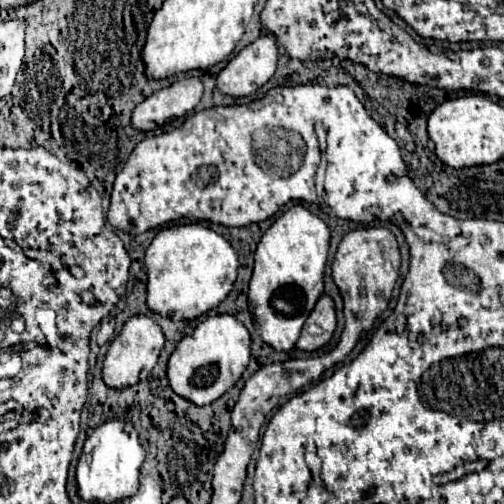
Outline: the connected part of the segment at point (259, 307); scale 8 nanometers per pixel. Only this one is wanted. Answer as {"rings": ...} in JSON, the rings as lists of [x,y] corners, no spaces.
{"rings":[[[294,206],[284,212],[258,242],[248,300],[254,308],[260,338],[274,350],[292,350],[296,346],[310,310],[324,292],[328,248],[328,224],[304,206]]]}

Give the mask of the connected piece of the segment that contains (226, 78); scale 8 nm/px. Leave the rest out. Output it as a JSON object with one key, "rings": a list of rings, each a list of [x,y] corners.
{"rings":[[[272,34],[260,36],[242,48],[218,74],[218,88],[228,96],[250,96],[276,72],[278,48]]]}

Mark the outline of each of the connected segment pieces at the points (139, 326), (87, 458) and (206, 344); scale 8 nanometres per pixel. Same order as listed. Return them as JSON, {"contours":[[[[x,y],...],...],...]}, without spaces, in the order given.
{"contours":[[[[144,314],[132,316],[108,348],[108,354],[106,354],[106,360],[104,360],[104,370],[102,370],[104,382],[110,388],[126,388],[126,386],[138,384],[156,366],[158,356],[164,348],[164,342],[166,340],[164,340],[162,328],[150,316],[144,316]]],[[[108,420],[100,424],[86,438],[84,450],[76,466],[78,494],[84,500],[98,500],[98,502],[118,502],[122,498],[134,496],[138,492],[138,474],[144,458],[146,450],[140,444],[138,432],[134,430],[132,422]]],[[[218,314],[202,320],[196,330],[182,338],[174,354],[168,360],[168,380],[176,394],[204,406],[218,400],[228,392],[242,372],[246,370],[252,356],[252,338],[248,328],[232,314]]]]}

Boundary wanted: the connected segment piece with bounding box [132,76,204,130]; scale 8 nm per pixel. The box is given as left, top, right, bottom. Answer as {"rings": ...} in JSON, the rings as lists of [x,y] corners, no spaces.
{"rings":[[[190,76],[154,92],[150,98],[140,102],[132,114],[132,126],[136,130],[154,130],[170,118],[186,116],[200,102],[204,84],[200,78]]]}

